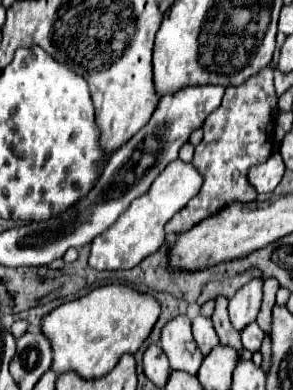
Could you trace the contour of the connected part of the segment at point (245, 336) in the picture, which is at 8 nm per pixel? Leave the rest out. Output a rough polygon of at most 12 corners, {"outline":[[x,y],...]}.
{"outline":[[255,322],[241,334],[243,348],[259,352],[265,334]]}

